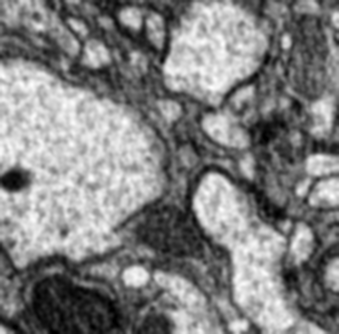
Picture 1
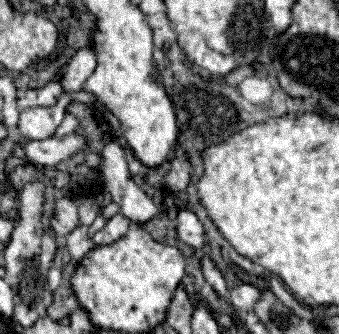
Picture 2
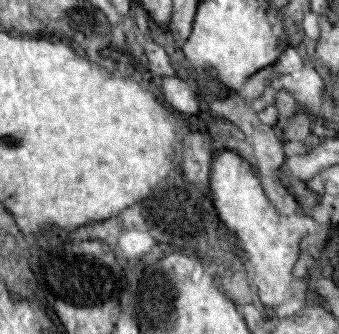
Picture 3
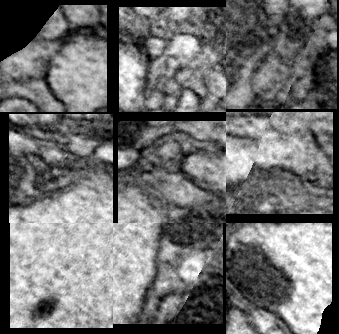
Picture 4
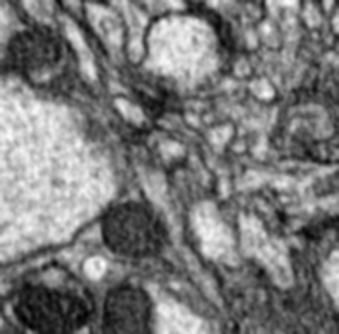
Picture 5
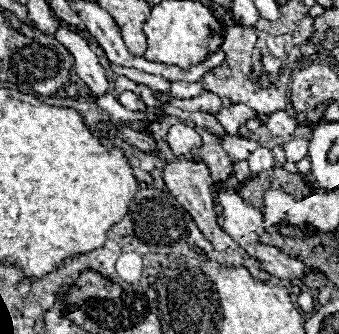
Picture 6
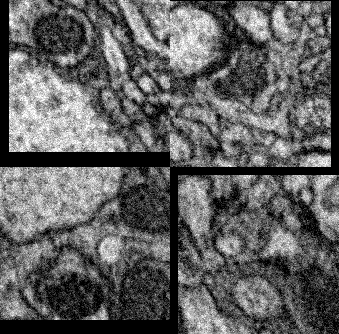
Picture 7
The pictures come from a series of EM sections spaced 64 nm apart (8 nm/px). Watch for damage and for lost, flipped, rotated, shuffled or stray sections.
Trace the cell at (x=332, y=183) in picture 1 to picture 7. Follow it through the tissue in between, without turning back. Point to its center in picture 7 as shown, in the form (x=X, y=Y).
(x=293, y=181)

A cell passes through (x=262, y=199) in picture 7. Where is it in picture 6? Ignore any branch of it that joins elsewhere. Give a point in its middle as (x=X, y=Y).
(x=262, y=160)

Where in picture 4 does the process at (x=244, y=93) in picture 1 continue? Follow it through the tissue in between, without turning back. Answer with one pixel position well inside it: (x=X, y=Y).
(x=155, y=99)

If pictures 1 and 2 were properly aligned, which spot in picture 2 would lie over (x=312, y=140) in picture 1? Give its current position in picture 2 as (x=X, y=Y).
(x=45, y=176)

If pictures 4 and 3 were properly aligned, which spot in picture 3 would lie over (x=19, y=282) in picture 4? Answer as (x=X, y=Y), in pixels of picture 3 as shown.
(x=7, y=106)

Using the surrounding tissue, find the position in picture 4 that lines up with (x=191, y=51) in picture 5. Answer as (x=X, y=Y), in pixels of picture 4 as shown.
(x=95, y=69)

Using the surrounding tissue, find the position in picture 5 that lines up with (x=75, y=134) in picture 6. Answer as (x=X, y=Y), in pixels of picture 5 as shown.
(x=62, y=130)

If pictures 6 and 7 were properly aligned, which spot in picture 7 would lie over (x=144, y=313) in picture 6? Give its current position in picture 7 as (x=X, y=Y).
(x=96, y=302)

